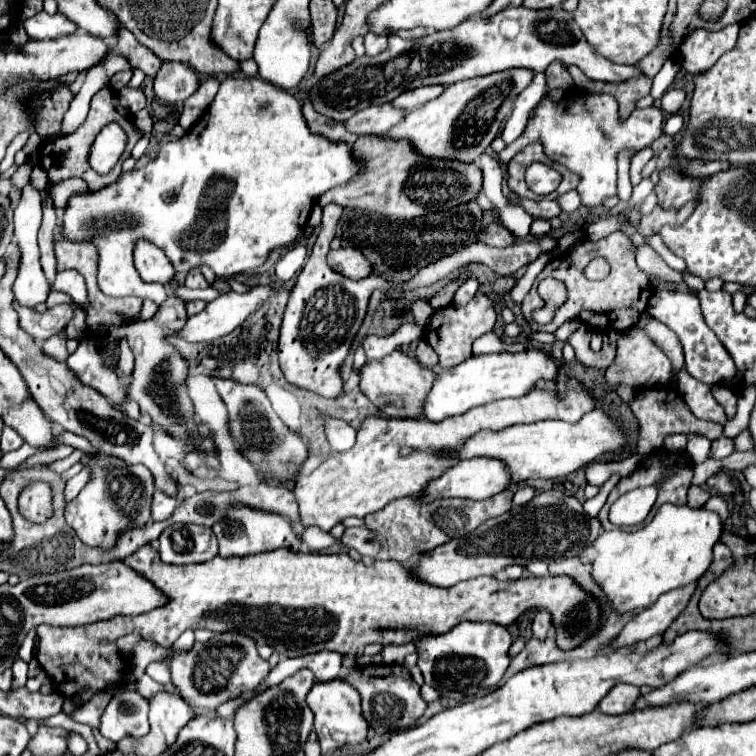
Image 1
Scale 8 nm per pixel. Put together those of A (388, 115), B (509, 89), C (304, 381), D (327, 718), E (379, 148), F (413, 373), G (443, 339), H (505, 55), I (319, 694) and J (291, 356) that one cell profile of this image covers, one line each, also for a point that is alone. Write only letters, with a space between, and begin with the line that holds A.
A
B
C J
D I
E
F
G
H

